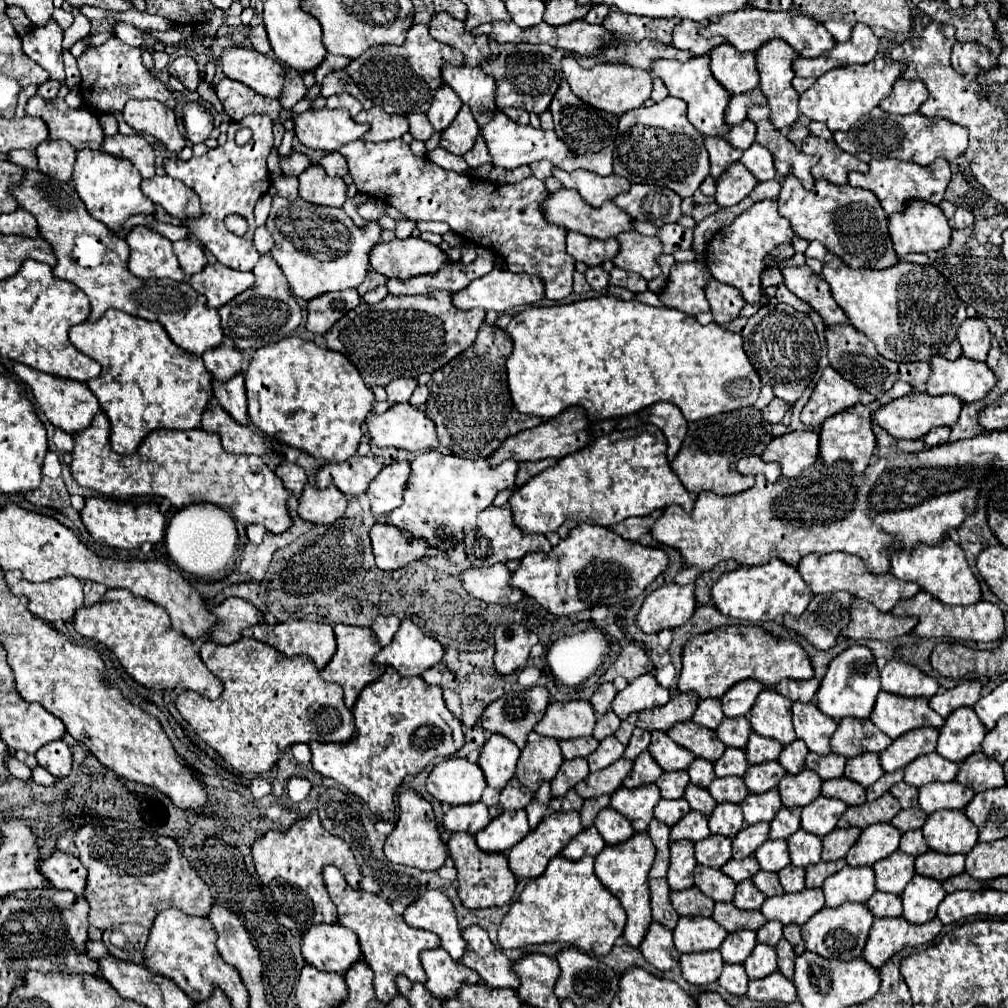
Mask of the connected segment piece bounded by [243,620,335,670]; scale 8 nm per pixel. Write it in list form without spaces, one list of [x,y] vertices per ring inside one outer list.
[[[289,620],[283,624],[257,624],[247,628],[243,636],[257,638],[285,656],[309,656],[315,660],[317,668],[323,670],[325,664],[335,654],[335,636],[329,624],[307,622],[307,620]]]

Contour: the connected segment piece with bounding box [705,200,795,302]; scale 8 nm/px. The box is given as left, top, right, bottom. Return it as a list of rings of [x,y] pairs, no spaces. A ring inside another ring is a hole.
[[[763,200],[753,204],[749,210],[745,210],[741,216],[737,216],[727,228],[723,228],[721,232],[717,232],[713,236],[713,240],[707,244],[705,250],[705,264],[709,266],[711,274],[715,280],[721,280],[737,290],[741,290],[743,298],[747,302],[759,302],[761,294],[757,294],[757,288],[761,288],[761,272],[765,270],[765,256],[779,244],[783,242],[793,242],[793,230],[789,228],[789,220],[785,220],[779,212],[777,212],[777,200]]]

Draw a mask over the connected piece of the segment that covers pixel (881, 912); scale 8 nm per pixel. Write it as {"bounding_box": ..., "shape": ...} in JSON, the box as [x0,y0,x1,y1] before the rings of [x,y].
{"bounding_box":[867,892,903,918],"shape":[[[875,892],[869,902],[867,902],[869,910],[873,912],[875,918],[895,918],[903,914],[903,906],[901,906],[901,896],[899,894],[887,894],[887,892]]]}

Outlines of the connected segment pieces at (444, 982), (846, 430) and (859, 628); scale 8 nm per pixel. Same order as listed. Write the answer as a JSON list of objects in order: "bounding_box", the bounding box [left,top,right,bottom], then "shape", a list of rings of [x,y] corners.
[{"bounding_box":[421,946,479,1000],"shape":[[[441,946],[421,952],[421,962],[427,974],[425,988],[441,1000],[453,998],[463,984],[479,982],[479,976],[473,970],[455,962]]]},{"bounding_box":[819,400,881,472],"shape":[[[879,400],[867,404],[867,406],[853,406],[847,410],[841,410],[833,416],[829,416],[819,430],[821,436],[821,460],[825,464],[833,464],[837,460],[849,460],[855,468],[855,472],[863,472],[867,468],[867,464],[871,462],[871,456],[875,454],[877,448],[877,438],[873,432],[873,412],[881,406]]]},{"bounding_box":[843,598,917,640],"shape":[[[855,598],[851,604],[851,622],[843,630],[843,636],[859,640],[859,638],[875,638],[875,640],[891,640],[901,634],[909,634],[917,624],[915,616],[897,618],[891,612],[877,610],[871,602]]]}]

